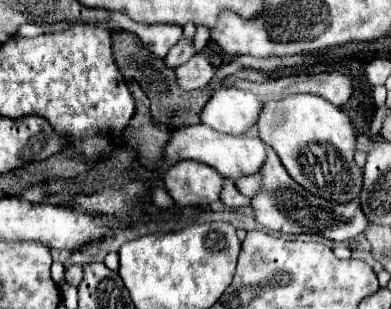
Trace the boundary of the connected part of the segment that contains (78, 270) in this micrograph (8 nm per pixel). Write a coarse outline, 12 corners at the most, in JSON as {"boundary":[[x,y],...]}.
{"boundary":[[69,265],[65,279],[69,285],[79,285],[83,265]]}

